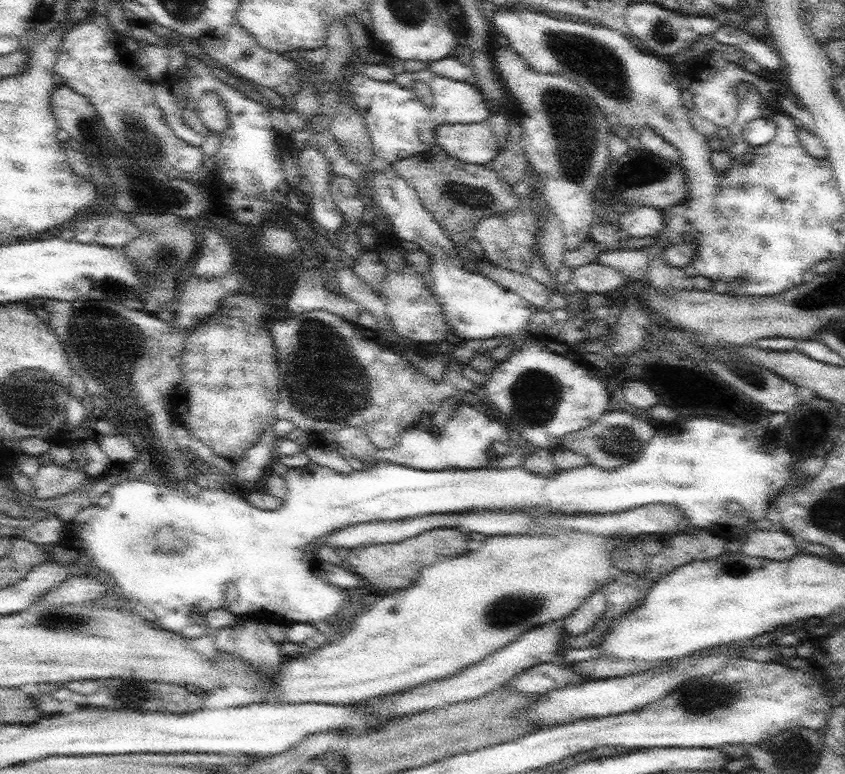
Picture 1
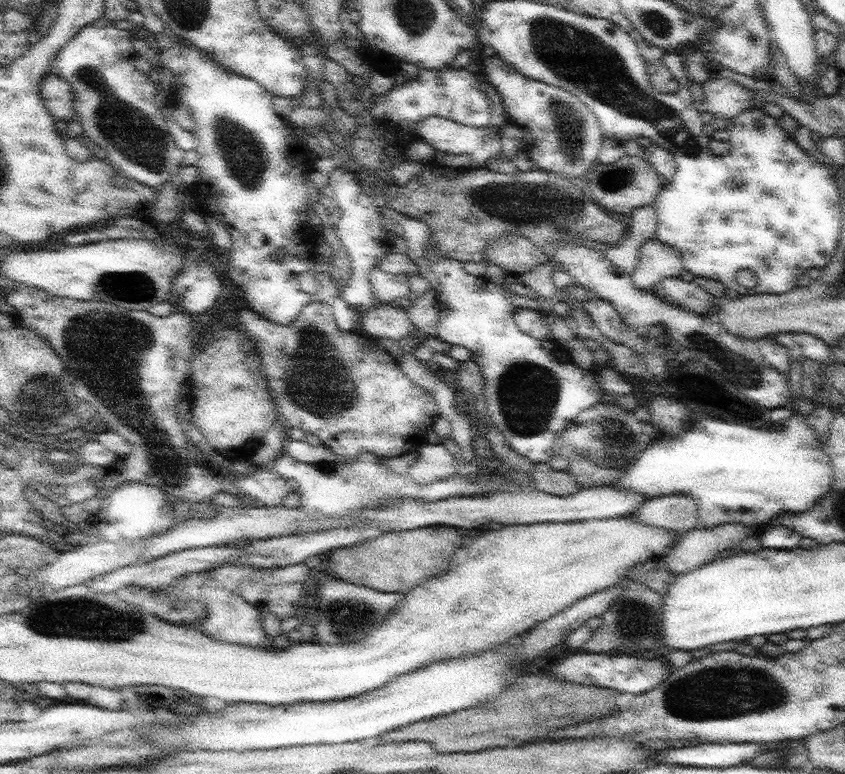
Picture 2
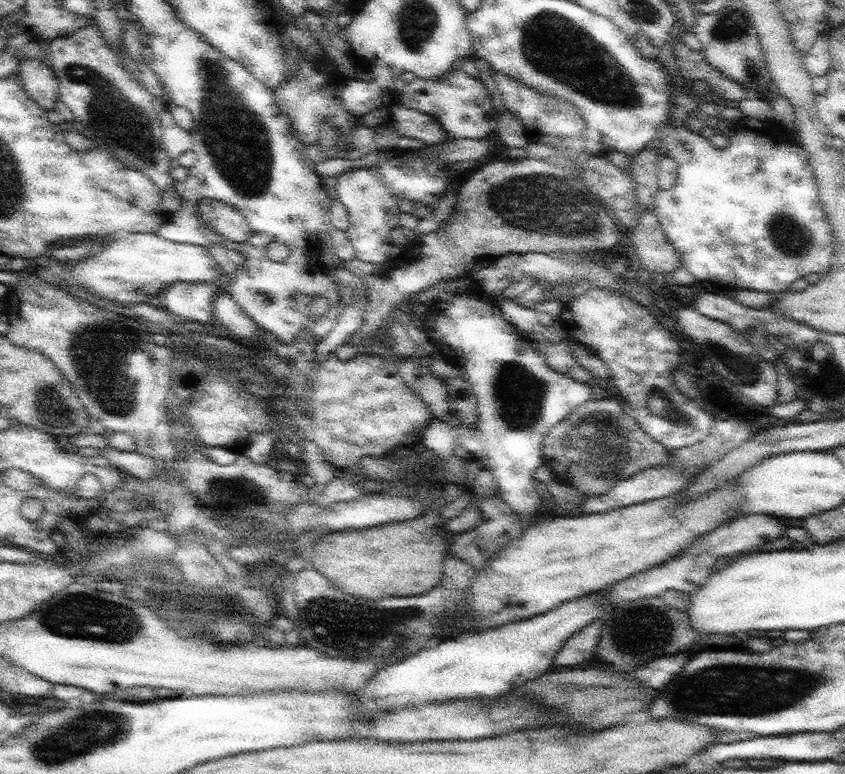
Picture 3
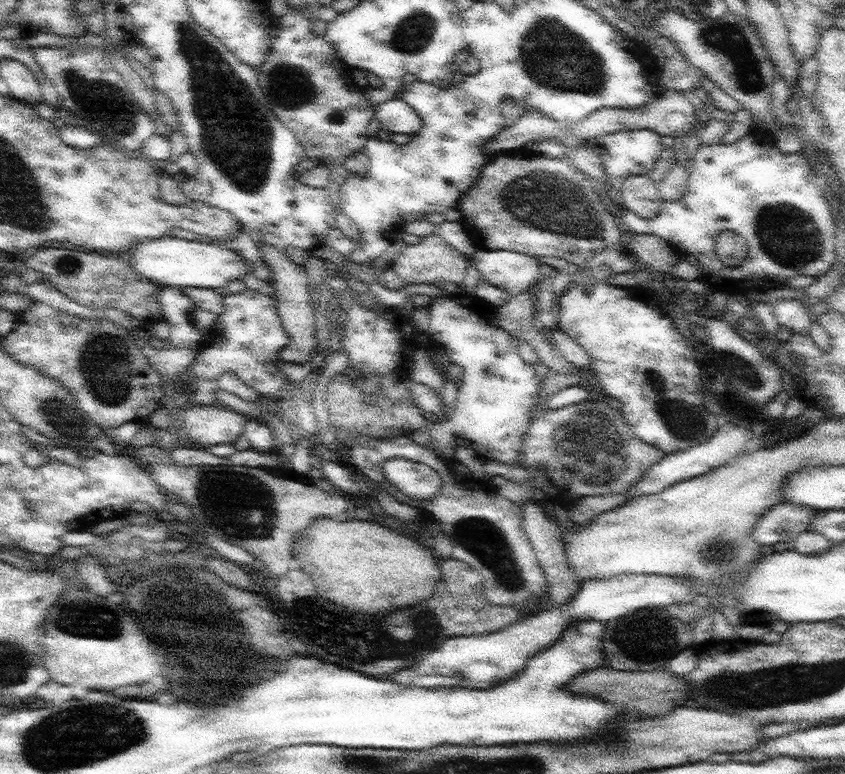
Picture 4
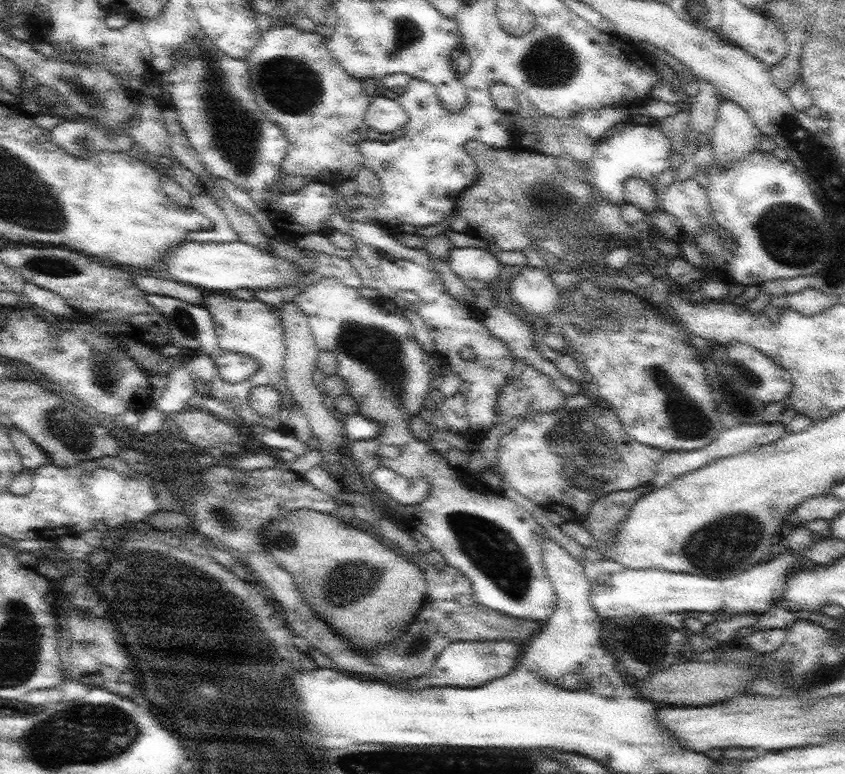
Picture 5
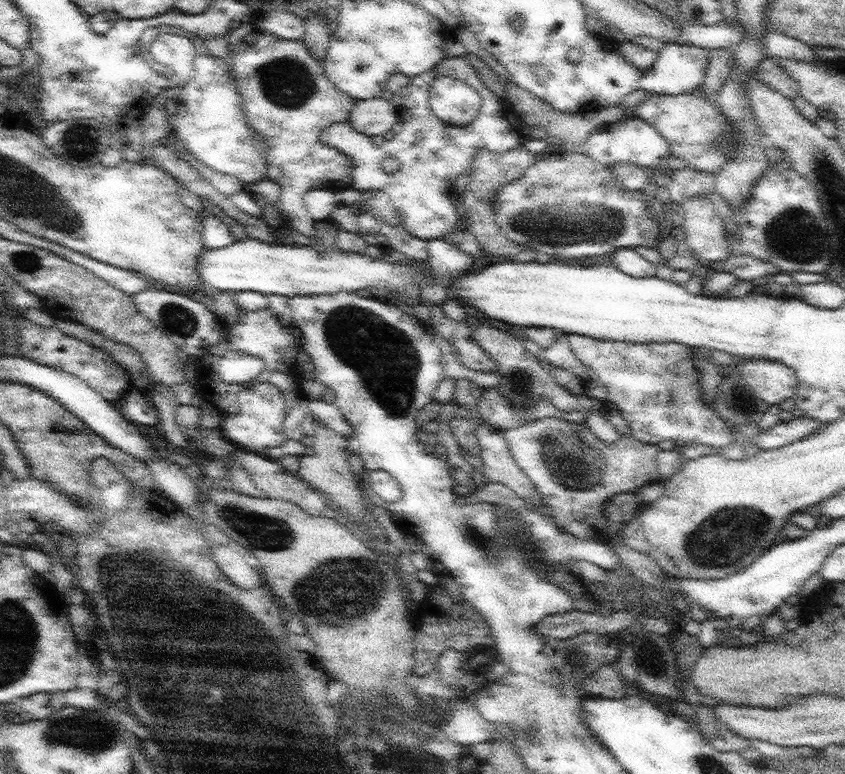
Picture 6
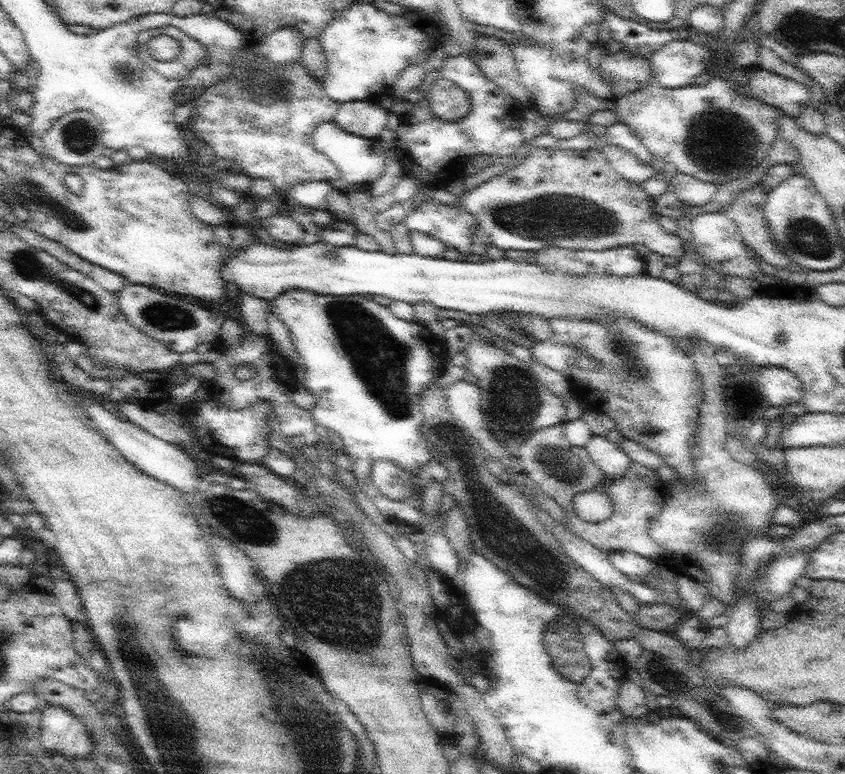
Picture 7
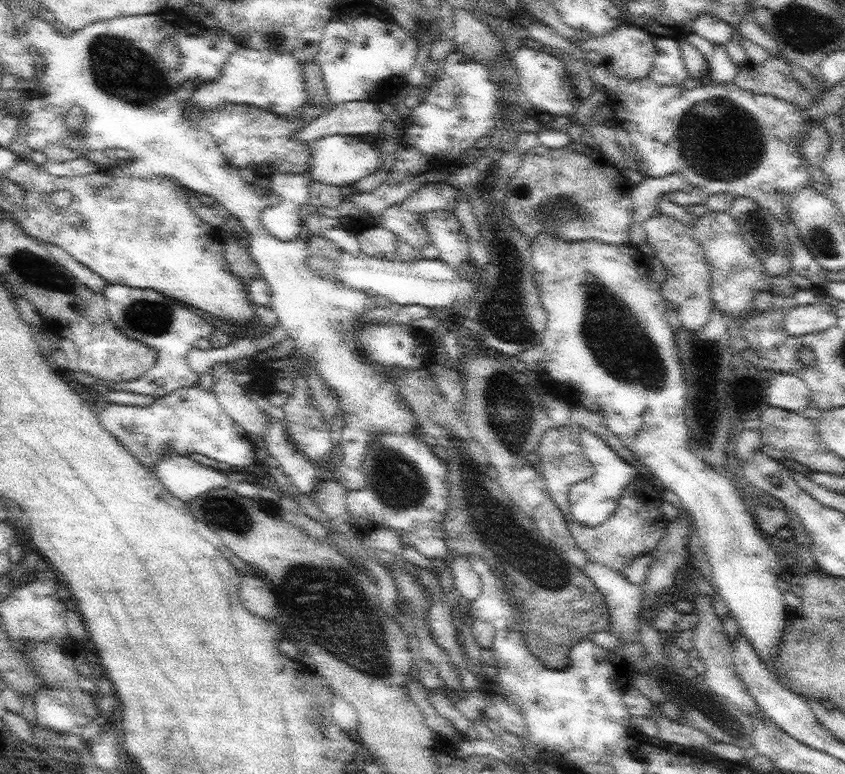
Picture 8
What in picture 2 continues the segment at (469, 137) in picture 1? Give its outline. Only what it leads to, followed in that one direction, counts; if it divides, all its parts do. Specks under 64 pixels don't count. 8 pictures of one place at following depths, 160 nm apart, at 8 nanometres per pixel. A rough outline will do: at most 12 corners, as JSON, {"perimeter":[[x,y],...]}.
{"perimeter":[[449,118],[417,122],[418,138],[448,154],[480,162],[503,152],[499,130]]}

